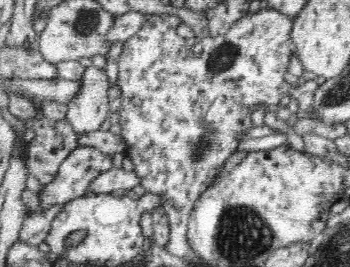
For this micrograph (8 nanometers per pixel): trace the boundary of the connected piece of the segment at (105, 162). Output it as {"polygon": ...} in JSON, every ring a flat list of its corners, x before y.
{"polygon":[[79,145,60,164,56,177,43,185,37,205,39,211,34,213,27,211,26,217,85,196,90,182,110,168,112,162,108,154,95,147]]}

